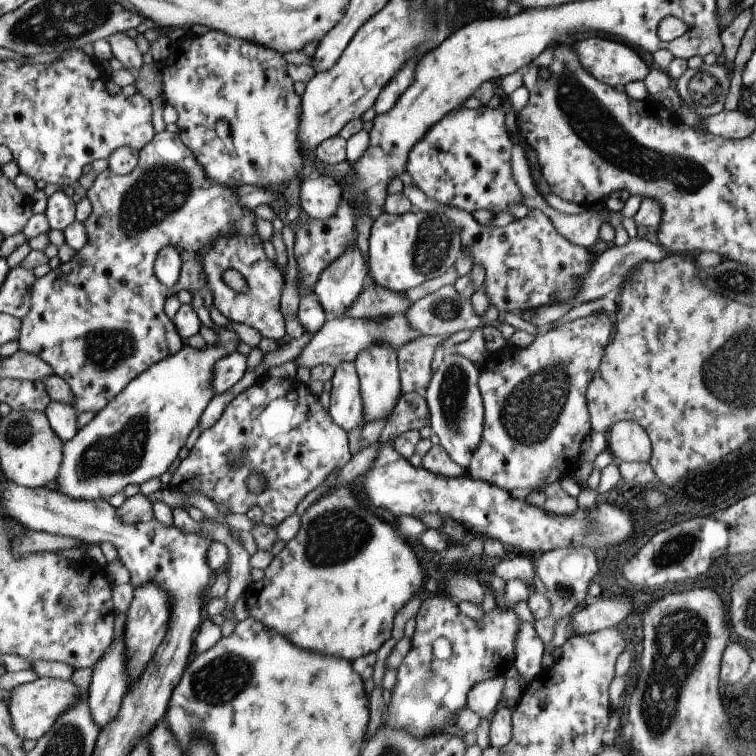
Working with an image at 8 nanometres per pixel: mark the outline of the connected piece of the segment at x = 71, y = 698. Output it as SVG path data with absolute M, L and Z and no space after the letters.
M37 677L32 682L17 685L8 692L7 708L11 726L22 741L29 738L37 740L55 722L59 714L74 705L79 695L78 687L70 680Z

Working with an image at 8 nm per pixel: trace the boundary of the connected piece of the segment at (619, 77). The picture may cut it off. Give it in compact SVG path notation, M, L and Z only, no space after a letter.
M594 36L573 46L580 65L595 80L623 91L627 83L642 81L649 69L625 43Z

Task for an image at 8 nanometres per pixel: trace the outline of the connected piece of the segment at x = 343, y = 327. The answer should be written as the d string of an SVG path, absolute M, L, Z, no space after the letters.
M403 314L383 316L375 320L358 319L345 315L340 319L325 321L318 331L312 332L311 338L303 345L301 352L292 362L296 368L303 366L309 370L317 365L329 365L335 368L340 365L340 362L353 362L358 352L368 346L389 345L397 350L401 345L413 341L419 335L421 334L415 328L411 328Z

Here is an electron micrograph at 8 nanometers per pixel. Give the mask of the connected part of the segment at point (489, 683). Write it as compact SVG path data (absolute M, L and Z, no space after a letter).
M495 677L476 682L466 694L466 704L480 718L488 717L497 708L503 685L506 684L504 677Z

